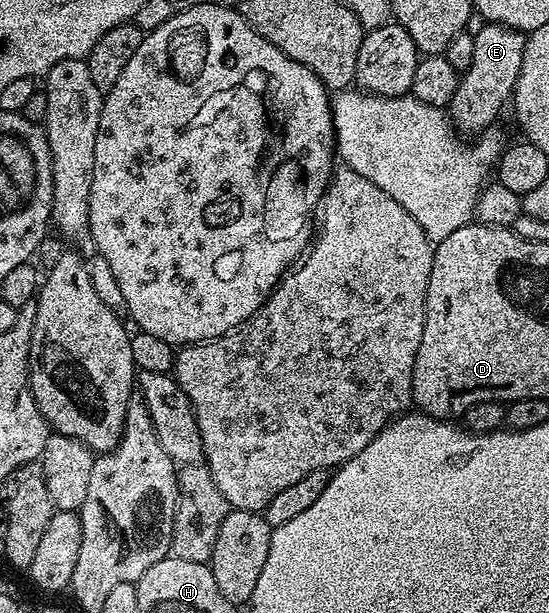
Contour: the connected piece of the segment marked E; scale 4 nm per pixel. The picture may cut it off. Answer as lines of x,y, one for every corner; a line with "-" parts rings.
484,23
481,28
474,34
474,57
470,69
461,74
458,89
454,89
454,97
446,108
453,128
464,137
475,137
493,126
500,110
509,106
522,69
525,36
512,27
503,27
501,23

